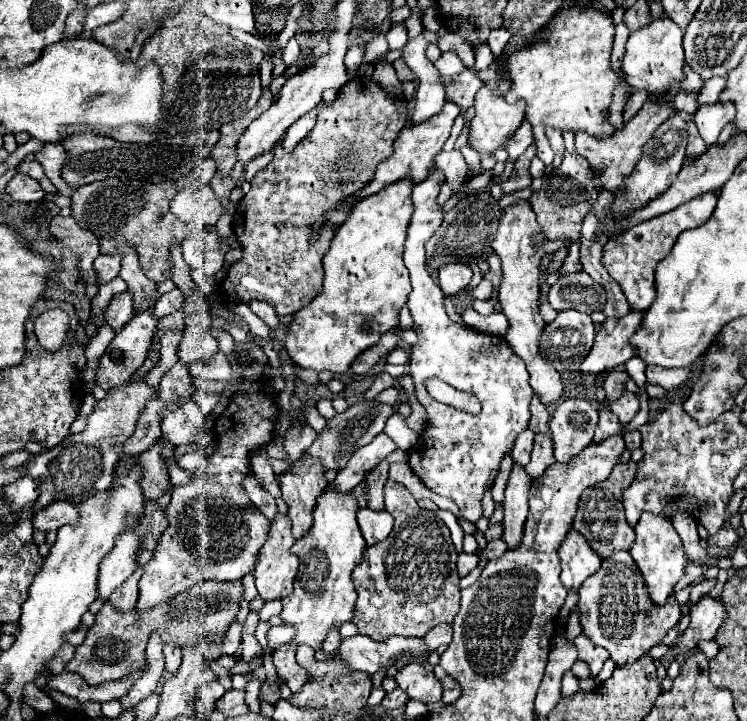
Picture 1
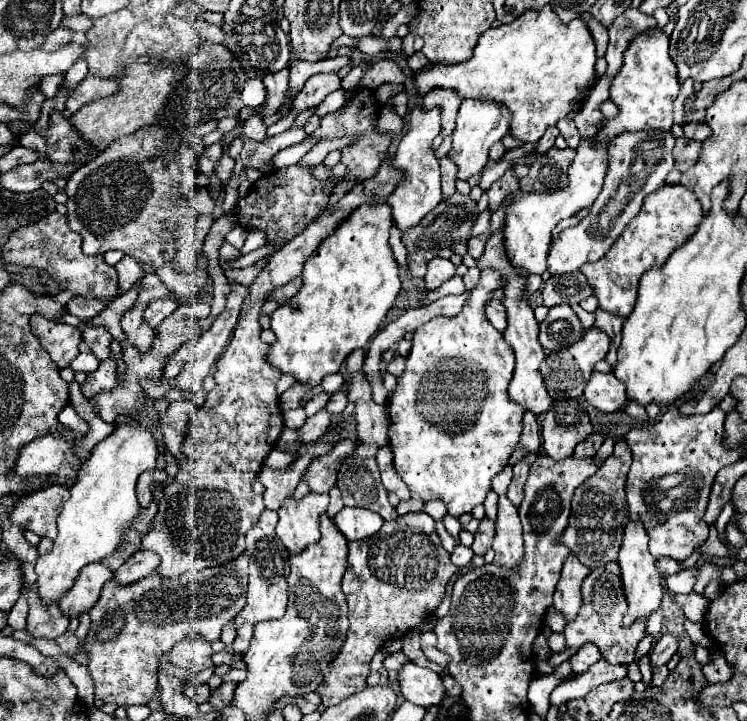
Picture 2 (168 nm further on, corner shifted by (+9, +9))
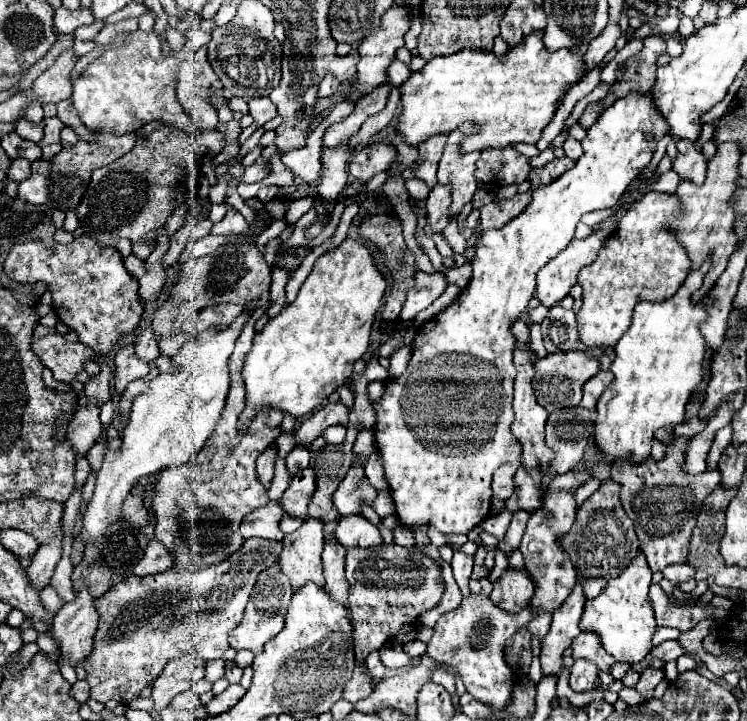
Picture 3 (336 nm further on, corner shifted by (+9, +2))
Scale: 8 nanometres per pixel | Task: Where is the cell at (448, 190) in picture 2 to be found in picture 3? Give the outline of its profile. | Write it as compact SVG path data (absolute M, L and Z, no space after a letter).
M436 184L426 200L428 218L434 232L442 232L450 222L450 186Z

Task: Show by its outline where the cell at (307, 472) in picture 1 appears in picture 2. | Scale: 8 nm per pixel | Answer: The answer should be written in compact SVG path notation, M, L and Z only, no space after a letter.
M306 495L300 501L294 501L290 497L290 499L286 499L286 503L282 503L282 507L278 511L280 521L276 525L276 535L280 537L284 547L290 551L290 555L302 553L308 545L318 543L318 539L320 539L320 517L326 513L326 509L328 509L328 495Z

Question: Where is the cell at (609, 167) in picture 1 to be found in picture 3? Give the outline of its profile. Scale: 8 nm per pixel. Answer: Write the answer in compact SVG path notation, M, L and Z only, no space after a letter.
M568 138L566 142L564 142L564 152L566 152L566 156L570 156L572 160L578 160L580 156L582 156L582 146L580 146L580 142L578 140L574 140L574 138Z

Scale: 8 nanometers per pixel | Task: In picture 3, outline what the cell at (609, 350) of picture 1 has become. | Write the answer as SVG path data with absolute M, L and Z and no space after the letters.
M572 350L572 352L558 352L558 354L548 354L546 358L538 358L534 368L536 368L536 376L532 380L532 386L536 398L548 412L554 412L558 408L580 404L582 386L588 378L600 372L600 360L596 356L588 356L584 350Z

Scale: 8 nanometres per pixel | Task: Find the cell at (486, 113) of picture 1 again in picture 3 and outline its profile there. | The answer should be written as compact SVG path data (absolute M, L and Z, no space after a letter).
M466 122L466 126L458 126L458 130L450 132L448 144L438 164L438 182L452 184L452 214L458 214L478 190L478 180L474 174L480 152L460 152L460 144L466 134L478 134L478 126Z

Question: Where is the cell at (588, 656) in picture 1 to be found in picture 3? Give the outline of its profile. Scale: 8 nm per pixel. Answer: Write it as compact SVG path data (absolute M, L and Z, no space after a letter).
M576 660L570 668L570 688L574 692L594 690L598 680L598 668L590 660Z

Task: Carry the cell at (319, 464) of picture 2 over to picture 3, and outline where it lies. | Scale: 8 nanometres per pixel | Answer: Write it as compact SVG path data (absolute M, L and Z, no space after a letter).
M308 466L292 478L288 490L282 494L280 502L282 502L284 512L290 516L306 518L308 504L310 504L314 492L316 492L316 468Z

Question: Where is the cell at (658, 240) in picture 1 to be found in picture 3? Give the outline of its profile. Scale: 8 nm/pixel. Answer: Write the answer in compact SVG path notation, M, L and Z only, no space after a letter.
M648 192L618 222L618 230L602 246L598 258L578 274L584 290L584 304L578 312L578 332L588 348L614 346L628 330L632 310L642 300L660 302L670 298L690 270L686 248L668 228L674 218L682 218L682 202L676 194Z

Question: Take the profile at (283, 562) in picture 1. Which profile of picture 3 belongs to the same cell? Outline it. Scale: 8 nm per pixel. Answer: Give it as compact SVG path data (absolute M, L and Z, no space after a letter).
M274 562L274 566L270 566L270 570L266 574L258 576L254 590L252 590L252 596L250 596L250 602L244 610L244 618L230 632L230 638L228 638L230 646L234 650L246 648L246 650L252 650L254 654L262 652L264 644L284 628L284 618L286 618L286 608L290 604L290 596L292 596L290 580L286 578L286 574L282 574L278 562Z

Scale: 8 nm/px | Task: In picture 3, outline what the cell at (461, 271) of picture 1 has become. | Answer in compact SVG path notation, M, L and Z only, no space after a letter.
M418 270L414 280L416 280L416 286L408 292L404 308L400 312L402 320L410 320L420 310L428 308L448 288L448 280L446 280L444 272L432 272L432 274L428 274L428 272L420 272Z

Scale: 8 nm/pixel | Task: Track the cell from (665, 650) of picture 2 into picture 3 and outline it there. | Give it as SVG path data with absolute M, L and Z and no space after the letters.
M644 668L642 674L640 674L640 680L638 684L634 686L644 700L650 700L652 698L652 692L654 688L664 680L664 670L662 668Z

